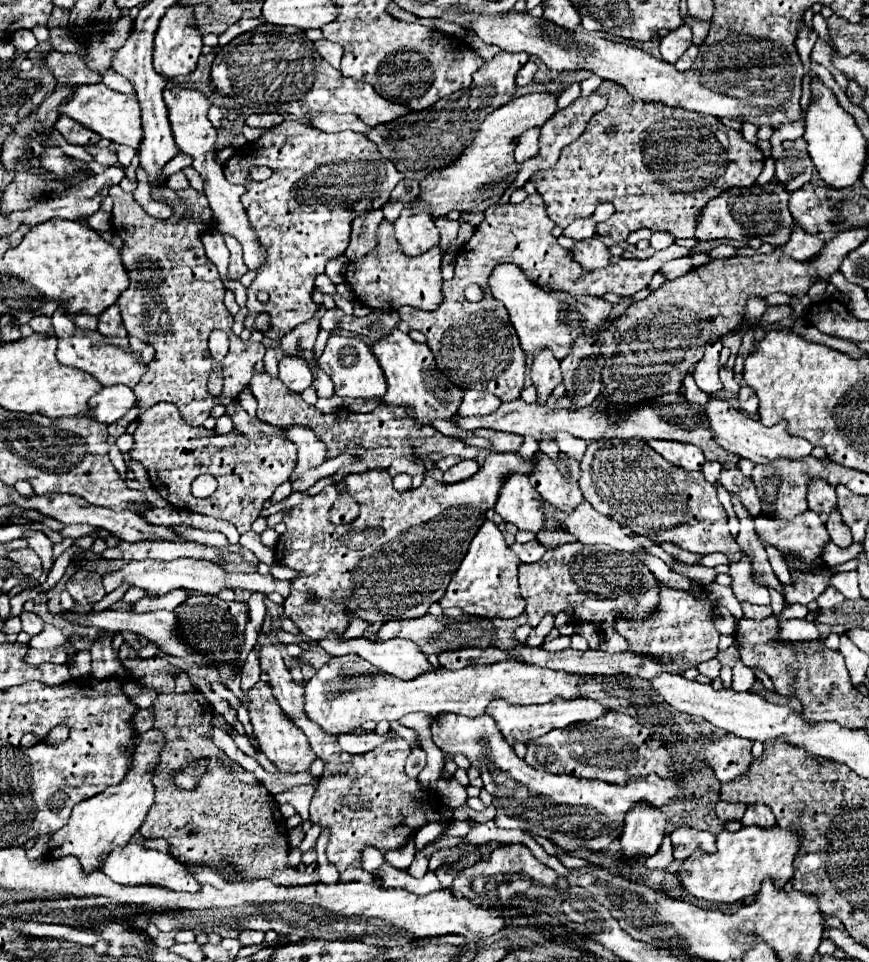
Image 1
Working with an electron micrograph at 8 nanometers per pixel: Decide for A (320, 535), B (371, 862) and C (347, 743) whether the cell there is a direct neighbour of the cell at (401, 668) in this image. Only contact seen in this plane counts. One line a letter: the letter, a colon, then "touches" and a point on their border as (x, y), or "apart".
A: touches (329, 635)
B: apart
C: apart

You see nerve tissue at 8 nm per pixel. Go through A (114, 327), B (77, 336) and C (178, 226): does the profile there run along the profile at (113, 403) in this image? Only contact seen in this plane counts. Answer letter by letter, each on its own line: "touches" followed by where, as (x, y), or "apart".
A: apart
B: touches (118, 384)
C: touches (134, 395)

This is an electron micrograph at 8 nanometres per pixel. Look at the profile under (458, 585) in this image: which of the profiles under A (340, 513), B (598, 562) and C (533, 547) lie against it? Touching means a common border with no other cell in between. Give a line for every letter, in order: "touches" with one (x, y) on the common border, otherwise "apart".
A: apart
B: touches (520, 590)
C: touches (516, 554)

